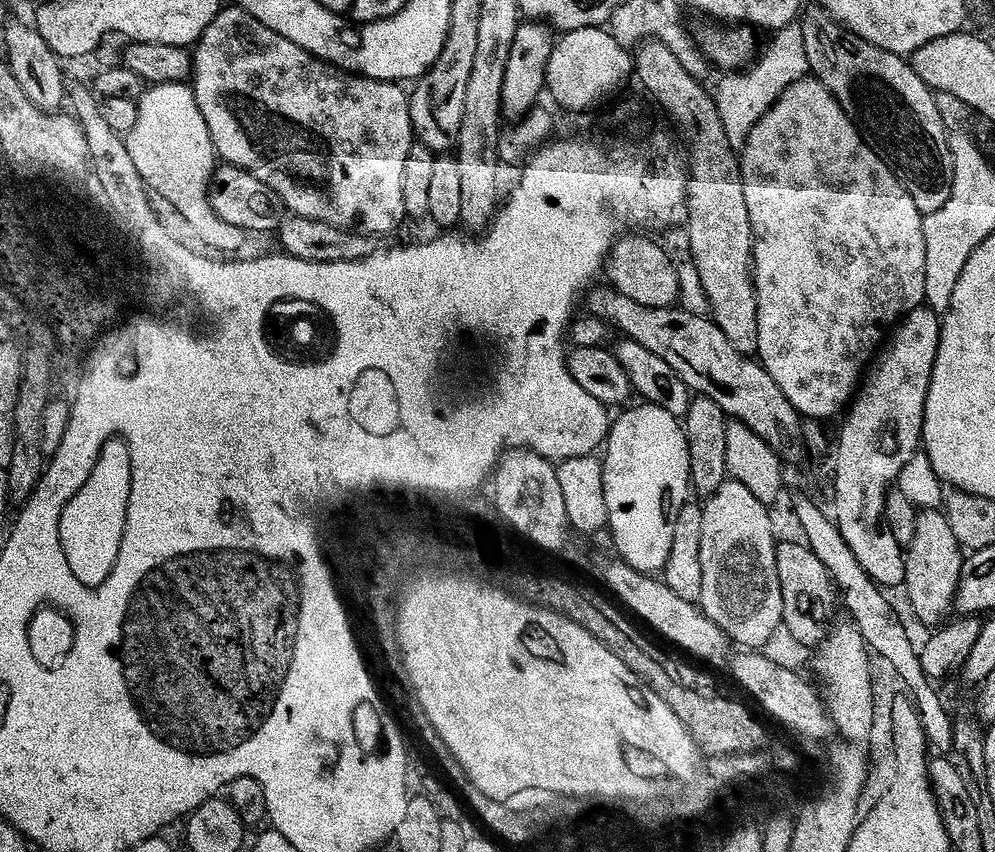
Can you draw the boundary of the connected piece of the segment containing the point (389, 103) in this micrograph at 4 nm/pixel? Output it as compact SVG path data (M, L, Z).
M239 6L221 7L220 13L214 17L210 22L210 26L206 26L206 30L200 35L200 39L194 45L193 57L193 75L190 82L192 92L196 95L198 102L198 110L202 110L202 118L206 118L206 126L210 130L210 138L212 144L216 148L216 155L225 165L233 168L245 168L246 171L258 178L262 183L268 187L268 191L272 193L273 197L281 205L288 207L287 211L294 216L301 216L302 218L310 218L314 222L324 222L335 228L347 228L350 232L357 232L359 234L367 234L369 237L376 238L379 232L392 232L400 224L400 219L405 219L406 213L404 211L404 203L402 202L402 166L406 166L406 158L408 152L412 149L414 137L412 134L412 123L410 122L410 110L408 109L408 92L405 91L399 83L390 80L375 80L369 76L361 76L355 72L350 72L342 68L336 67L335 64L329 64L327 60L319 60L314 54L310 54L306 50L302 50L302 46L294 46L294 42L290 42L290 38L282 38L282 34L274 34L274 30L270 30L270 26L262 26L262 22L258 22L258 18L254 18L244 8Z

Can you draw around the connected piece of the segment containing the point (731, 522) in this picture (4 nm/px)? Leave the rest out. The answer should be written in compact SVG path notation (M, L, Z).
M731 478L719 486L716 493L703 501L702 518L702 594L699 611L710 618L728 636L733 645L744 650L760 650L764 643L781 627L782 590L778 586L776 565L777 537L772 537L772 520L768 517L769 505L763 504L746 490L742 482Z

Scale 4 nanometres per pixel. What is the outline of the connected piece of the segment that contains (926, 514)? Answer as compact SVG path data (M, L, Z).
M939 507L919 509L914 522L914 542L906 546L902 585L903 591L908 591L908 604L912 607L910 612L913 617L929 626L943 625L949 619L948 611L951 613L954 608L961 563L960 543L958 538L954 538L954 530L950 530L950 522L943 511Z

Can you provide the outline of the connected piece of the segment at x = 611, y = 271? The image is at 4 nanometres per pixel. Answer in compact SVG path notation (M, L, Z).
M625 234L612 245L612 251L606 261L606 276L610 279L611 287L616 291L626 294L626 298L634 298L642 306L652 306L654 308L670 308L677 303L680 295L678 286L677 265L672 264L672 260L655 244L652 240L646 240L642 234Z

